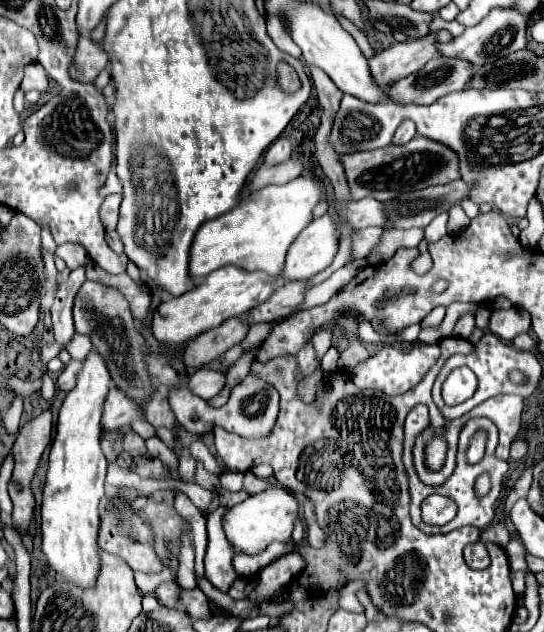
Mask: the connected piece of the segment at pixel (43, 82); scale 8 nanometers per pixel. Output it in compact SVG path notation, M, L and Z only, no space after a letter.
M40 63L28 65L28 67L24 69L24 79L22 79L20 89L22 89L24 93L30 91L30 89L38 89L40 93L44 93L46 87L48 87L48 77L46 77L44 67L42 67Z

